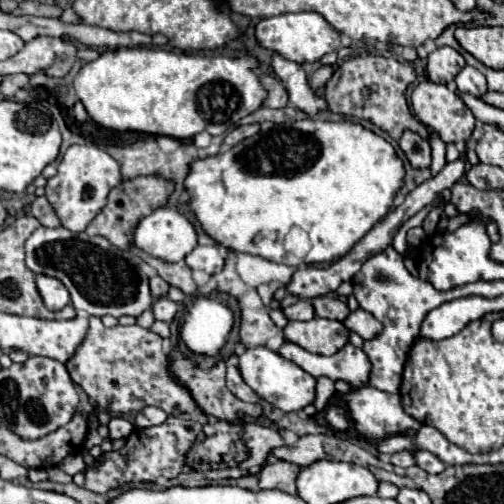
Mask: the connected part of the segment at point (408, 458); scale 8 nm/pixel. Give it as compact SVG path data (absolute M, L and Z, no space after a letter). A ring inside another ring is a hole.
M393 453L391 455L391 465L395 465L395 467L411 467L411 465L415 465L413 453Z

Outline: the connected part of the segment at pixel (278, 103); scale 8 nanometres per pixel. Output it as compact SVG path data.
M263 75L263 87L267 89L267 99L265 99L265 107L269 109L281 109L289 103L289 93L285 89L285 85L269 75Z

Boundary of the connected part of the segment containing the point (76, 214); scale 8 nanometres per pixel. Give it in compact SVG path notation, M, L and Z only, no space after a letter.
M74 144L63 155L57 175L47 179L45 195L57 211L61 225L71 229L73 233L85 231L85 227L93 221L93 217L103 209L107 193L121 181L121 167L119 163L103 151L103 147L96 144Z

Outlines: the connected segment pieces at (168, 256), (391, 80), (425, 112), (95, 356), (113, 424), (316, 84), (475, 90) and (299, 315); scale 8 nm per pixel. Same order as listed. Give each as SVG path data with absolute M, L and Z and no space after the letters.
M177 207L155 209L135 229L135 245L153 257L165 261L181 261L197 247L197 231L193 223Z
M357 55L339 65L339 69L325 85L325 97L329 111L355 117L359 121L369 121L387 131L393 139L399 139L405 129L417 131L421 137L427 139L425 127L409 113L405 101L405 89L415 79L417 71L409 63L401 63L393 57L387 59L383 55Z
M421 81L413 89L411 105L413 105L413 111L419 117L419 121L423 125L431 127L433 131L437 131L445 143L465 143L465 141L469 141L469 137L475 129L475 115L463 105L463 101L451 89L447 89L447 85Z
M91 317L91 327L85 343L77 347L65 365L71 379L99 407L109 409L109 413L135 413L145 405L159 407L167 415L179 415L197 409L187 389L179 389L179 385L175 385L167 373L163 339L139 325L115 325L107 329L99 317Z
M113 417L109 421L109 439L127 437L133 431L133 425L125 417Z
M321 67L311 75L309 85L311 85L313 93L319 93L319 89L325 85L325 81L331 77L331 73L333 73L333 67Z
M465 65L465 67L457 73L455 85L457 85L459 91L471 93L471 95L475 95L475 97L481 97L481 95L487 91L485 77L483 77L477 69L473 69L471 65Z
M299 299L295 305L285 307L283 313L287 319L295 319L295 321L309 321L315 317L315 309L309 299Z

